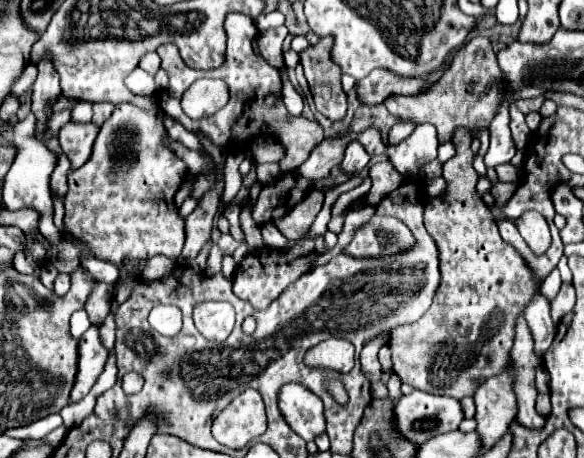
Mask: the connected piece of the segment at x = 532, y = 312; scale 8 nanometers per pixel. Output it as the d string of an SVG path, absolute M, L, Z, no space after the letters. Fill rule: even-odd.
M537 292L533 296L533 302L529 302L529 306L525 308L525 318L535 340L535 352L537 356L543 356L543 352L553 342L555 324L549 314L549 300L541 292Z

